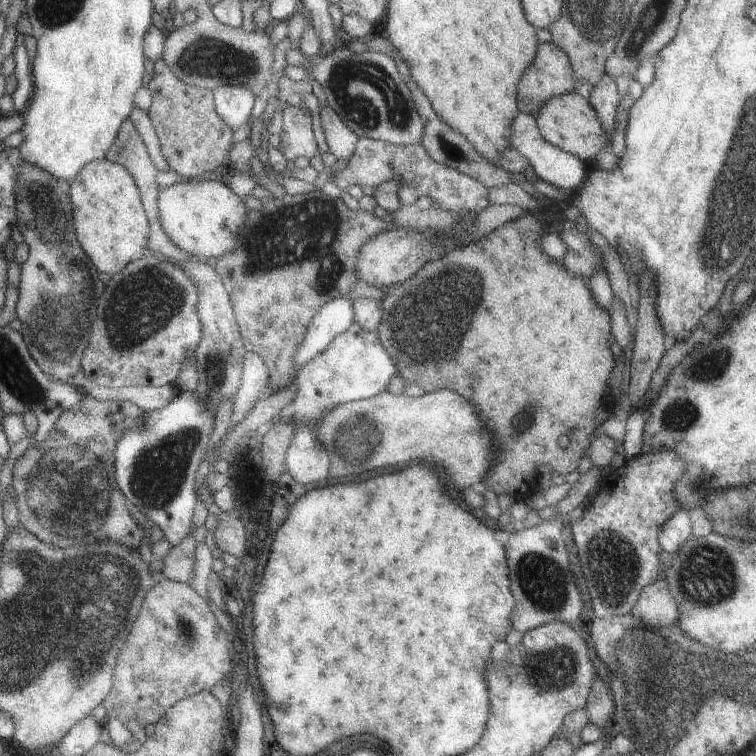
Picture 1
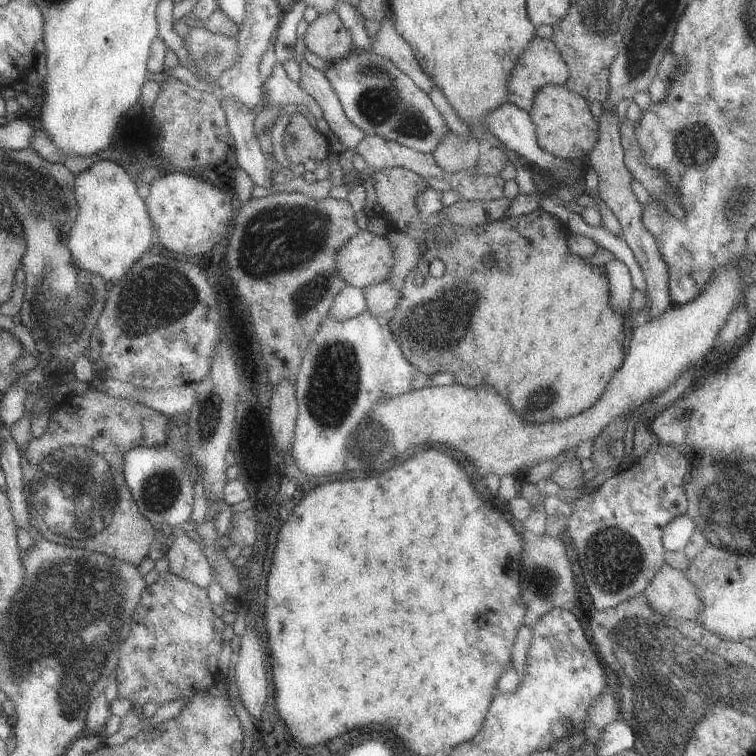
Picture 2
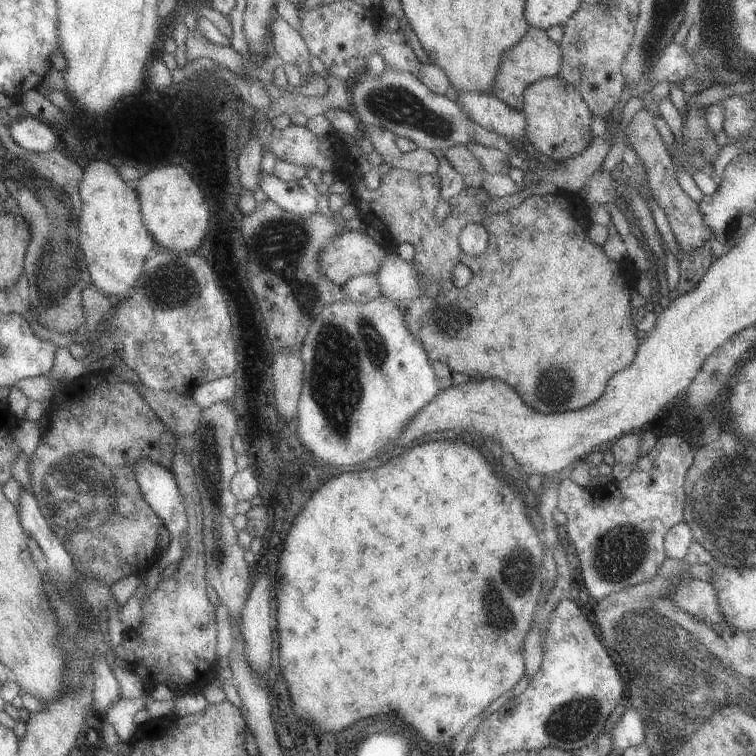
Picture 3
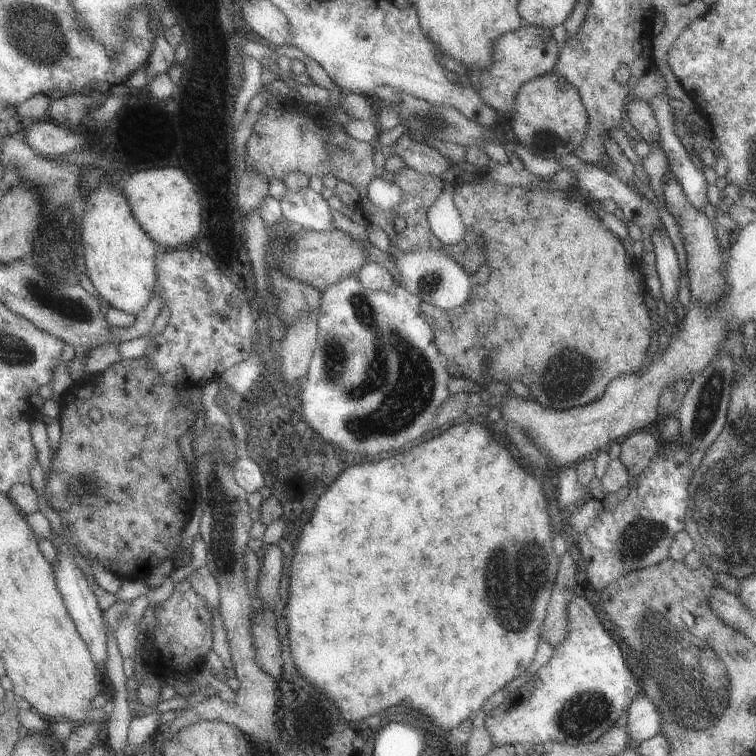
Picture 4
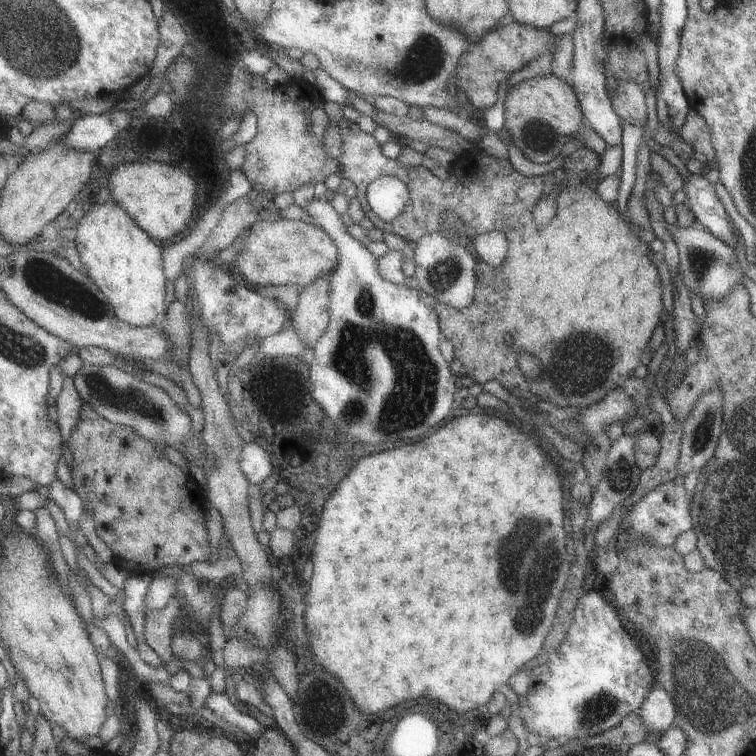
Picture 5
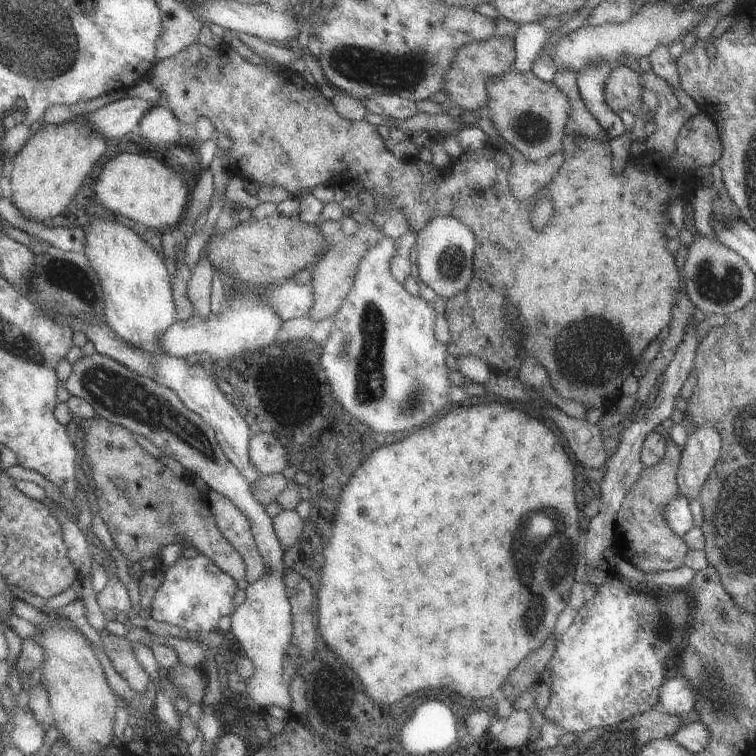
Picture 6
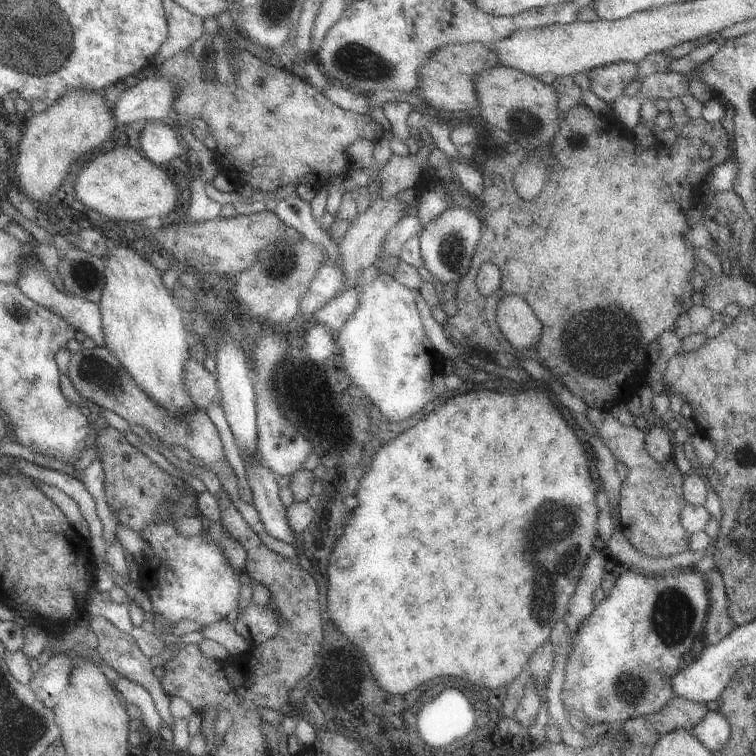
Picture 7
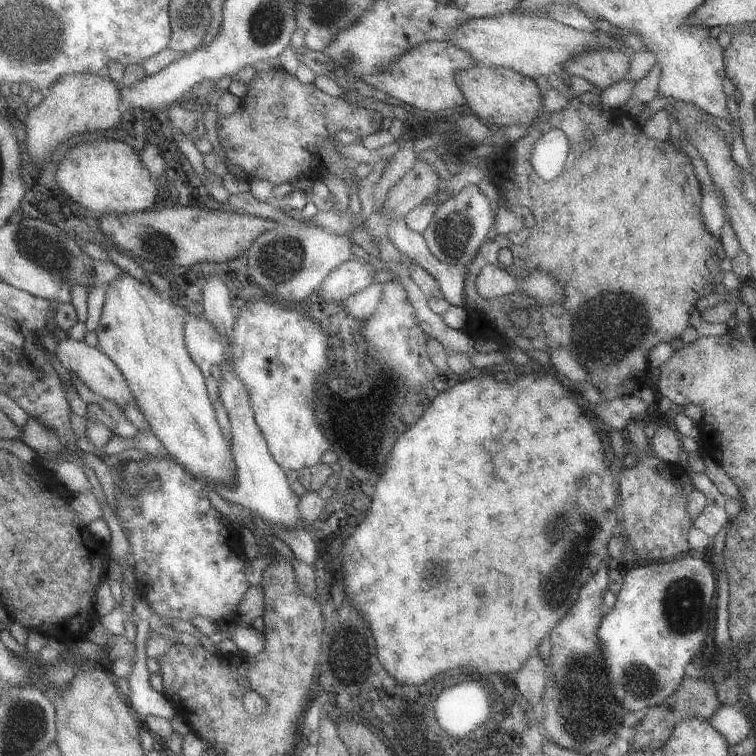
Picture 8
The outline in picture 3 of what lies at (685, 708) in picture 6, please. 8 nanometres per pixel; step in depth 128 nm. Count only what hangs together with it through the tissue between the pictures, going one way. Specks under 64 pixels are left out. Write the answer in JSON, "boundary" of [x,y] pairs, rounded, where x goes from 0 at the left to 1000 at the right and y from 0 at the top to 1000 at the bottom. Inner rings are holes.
{"boundary":[[[828,934],[825,943],[806,964],[807,992],[827,992],[852,981],[852,958],[836,935]]]}

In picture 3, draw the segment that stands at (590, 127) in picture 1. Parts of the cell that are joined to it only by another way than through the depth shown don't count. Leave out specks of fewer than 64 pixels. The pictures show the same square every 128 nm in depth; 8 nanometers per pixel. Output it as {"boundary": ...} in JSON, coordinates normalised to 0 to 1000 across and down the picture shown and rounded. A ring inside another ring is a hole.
{"boundary":[[[742,101],[721,102],[701,111],[692,120],[690,149],[696,159],[694,180],[698,189],[702,189],[710,201],[724,206],[731,214],[742,214],[749,209],[766,204],[783,185],[783,176],[779,169],[782,151],[779,143],[775,143],[769,126]]]}

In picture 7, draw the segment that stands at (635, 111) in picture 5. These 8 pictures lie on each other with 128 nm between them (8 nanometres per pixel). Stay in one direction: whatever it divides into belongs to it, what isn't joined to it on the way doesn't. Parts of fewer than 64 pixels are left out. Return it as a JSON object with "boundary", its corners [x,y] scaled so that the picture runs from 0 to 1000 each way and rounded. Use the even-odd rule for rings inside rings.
{"boundary":[[[811,82],[774,95],[780,120],[803,138],[813,136],[841,99],[843,87],[837,82]]]}

